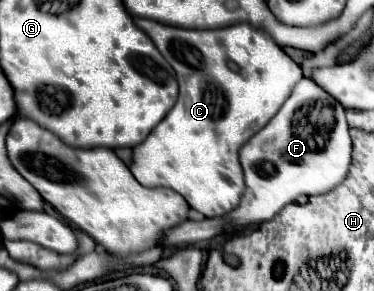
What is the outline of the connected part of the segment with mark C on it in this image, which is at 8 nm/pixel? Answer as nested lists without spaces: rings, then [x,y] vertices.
[[[134,18],[134,22],[154,40],[156,48],[174,68],[180,96],[154,132],[134,148],[130,170],[146,188],[162,186],[176,190],[184,196],[190,208],[202,212],[206,218],[228,214],[238,206],[244,192],[244,172],[238,162],[238,150],[280,110],[292,88],[304,78],[302,68],[278,44],[274,44],[266,32],[252,28],[250,24],[234,24],[220,30],[186,30],[146,18]]]

